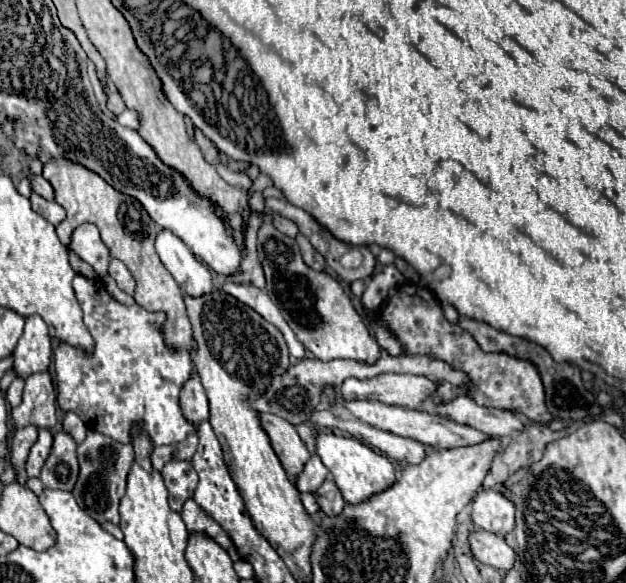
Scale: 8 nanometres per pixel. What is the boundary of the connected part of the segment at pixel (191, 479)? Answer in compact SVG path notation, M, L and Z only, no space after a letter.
M171 460L163 468L163 480L169 490L169 506L175 512L181 512L181 506L187 498L193 496L197 486L197 472L193 472L193 466L183 460Z

